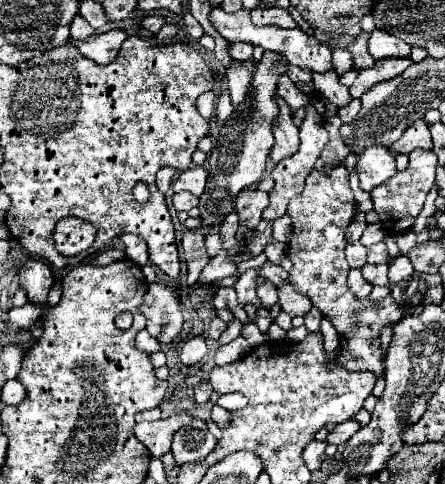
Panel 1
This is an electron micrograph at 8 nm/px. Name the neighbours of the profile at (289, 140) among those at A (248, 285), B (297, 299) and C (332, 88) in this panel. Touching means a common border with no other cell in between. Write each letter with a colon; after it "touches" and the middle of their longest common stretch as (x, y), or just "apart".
A: apart
B: apart
C: apart

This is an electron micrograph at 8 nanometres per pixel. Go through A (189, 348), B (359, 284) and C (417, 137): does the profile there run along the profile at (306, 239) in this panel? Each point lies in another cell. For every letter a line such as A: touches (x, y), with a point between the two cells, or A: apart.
A: apart
B: touches (351, 291)
C: apart

